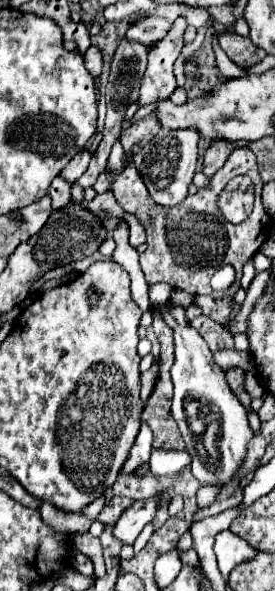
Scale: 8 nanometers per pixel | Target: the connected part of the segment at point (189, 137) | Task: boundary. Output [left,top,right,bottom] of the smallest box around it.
[132,128,200,206]

